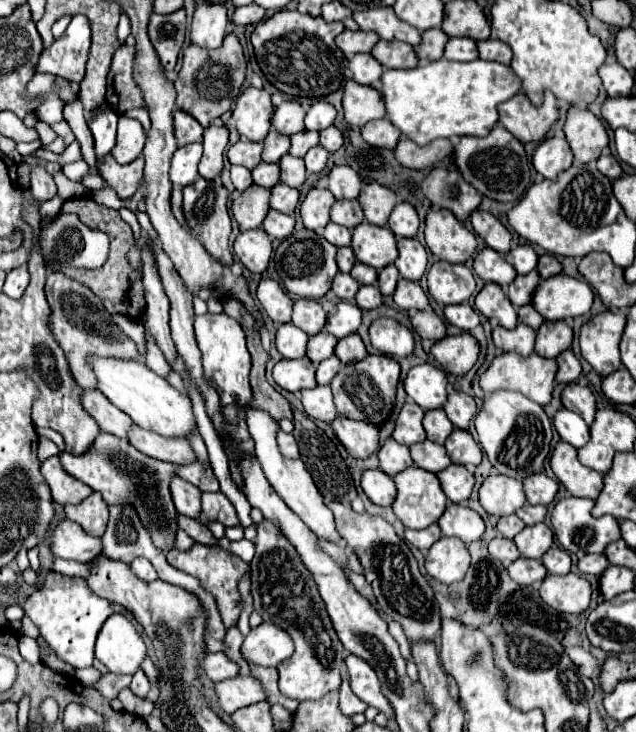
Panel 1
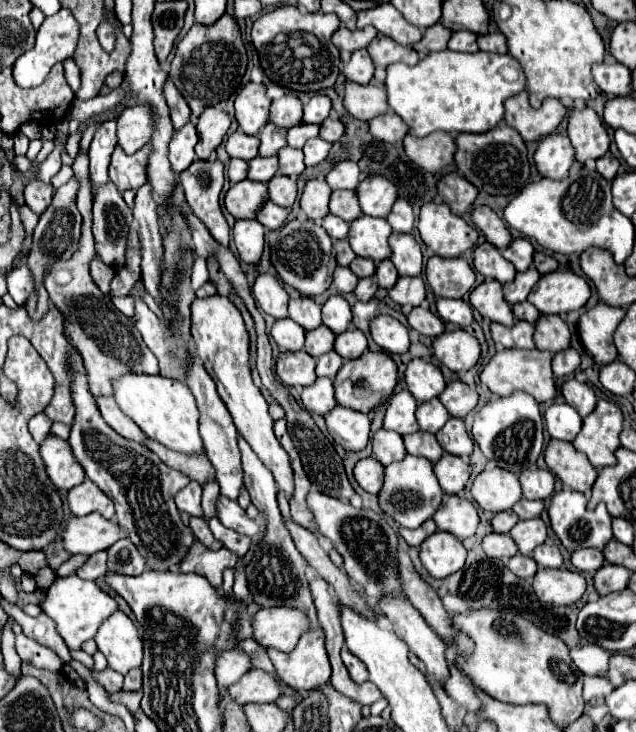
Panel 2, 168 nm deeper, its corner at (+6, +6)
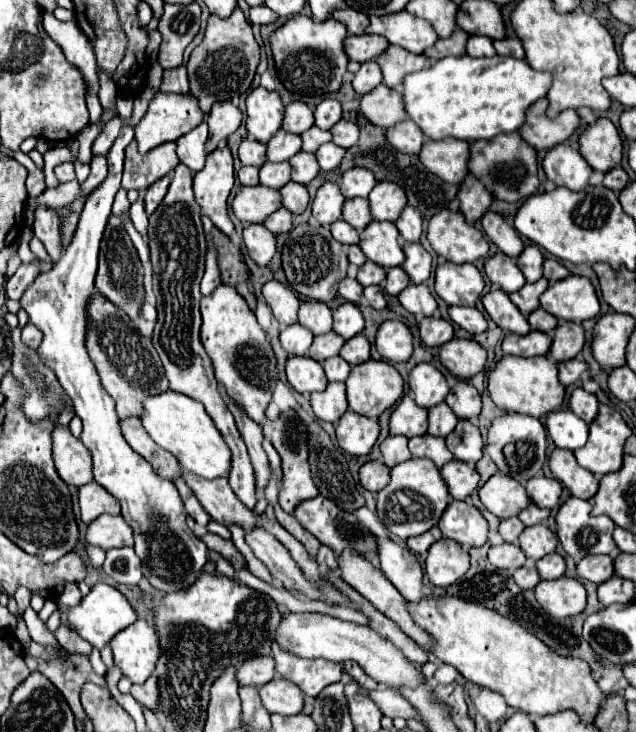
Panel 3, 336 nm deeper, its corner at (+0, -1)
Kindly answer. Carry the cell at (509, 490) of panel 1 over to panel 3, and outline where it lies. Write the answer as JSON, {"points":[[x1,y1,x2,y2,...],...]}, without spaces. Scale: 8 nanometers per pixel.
{"points":[[501,473,489,477,489,481,479,489,479,499,487,511,497,515,499,519,507,519,519,515,529,505,529,497,525,487]]}

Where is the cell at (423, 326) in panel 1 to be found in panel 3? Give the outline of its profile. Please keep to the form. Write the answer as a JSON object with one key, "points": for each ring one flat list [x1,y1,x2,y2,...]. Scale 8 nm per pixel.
{"points":[[425,317,419,323,419,335,421,335,421,341,427,347,439,347,439,345,443,345,443,343,453,339,453,327,445,319]]}

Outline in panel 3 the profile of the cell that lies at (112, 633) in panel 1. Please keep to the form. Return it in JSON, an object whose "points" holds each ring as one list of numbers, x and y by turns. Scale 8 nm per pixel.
{"points":[[137,619,131,627,119,631,111,639,111,649,115,665,119,665,123,675,137,685,147,681,163,653,155,627,145,619]]}

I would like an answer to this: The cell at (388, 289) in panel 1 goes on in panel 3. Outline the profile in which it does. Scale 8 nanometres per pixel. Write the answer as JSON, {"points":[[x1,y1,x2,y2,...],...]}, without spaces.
{"points":[[391,267,391,269,387,269,385,291,387,291,389,295,399,295,407,285,409,285,409,275,407,275,401,267]]}

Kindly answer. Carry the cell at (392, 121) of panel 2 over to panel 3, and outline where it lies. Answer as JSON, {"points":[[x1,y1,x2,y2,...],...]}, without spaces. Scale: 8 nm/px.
{"points":[[405,119,395,127,391,127,387,131,387,139,397,151,403,151,407,155,419,155,423,147,423,131,415,127,411,119]]}

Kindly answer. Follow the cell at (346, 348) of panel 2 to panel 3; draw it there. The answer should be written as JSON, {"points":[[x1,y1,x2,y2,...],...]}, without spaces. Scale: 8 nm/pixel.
{"points":[[355,335,355,339,345,341,341,353,339,353,349,365,359,365,369,361,369,341,365,335]]}

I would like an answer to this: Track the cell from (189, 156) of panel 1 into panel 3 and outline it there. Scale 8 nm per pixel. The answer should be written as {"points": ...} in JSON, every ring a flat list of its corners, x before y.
{"points":[[205,121,177,139,177,155,181,163,185,163,193,173,197,173,205,165,205,157,207,157,205,141,207,141]]}

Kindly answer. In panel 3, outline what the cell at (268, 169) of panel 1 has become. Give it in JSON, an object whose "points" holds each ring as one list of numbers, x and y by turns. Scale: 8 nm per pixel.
{"points":[[267,161,261,167,259,177,261,177,261,185,273,187,273,189,281,189,291,179,291,165,287,161,283,161,283,163]]}

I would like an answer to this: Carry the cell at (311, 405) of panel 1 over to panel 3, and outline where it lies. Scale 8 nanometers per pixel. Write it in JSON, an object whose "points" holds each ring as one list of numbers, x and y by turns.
{"points":[[329,383,325,391,311,393,311,407,319,419,337,423,337,419,349,409,345,399,345,383]]}

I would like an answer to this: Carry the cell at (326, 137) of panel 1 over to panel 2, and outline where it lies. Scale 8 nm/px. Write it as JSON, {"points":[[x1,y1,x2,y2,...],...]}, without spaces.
{"points":[[327,118,327,120,323,120,323,124,321,124,321,132,319,132,319,138,323,138,323,140,327,140,327,142,337,142,341,136,343,136,343,124,339,122,339,120,333,120,333,118]]}

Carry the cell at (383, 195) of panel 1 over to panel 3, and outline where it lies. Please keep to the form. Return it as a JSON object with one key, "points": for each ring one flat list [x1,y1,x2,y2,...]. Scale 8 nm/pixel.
{"points":[[381,181,369,193,369,205,375,221,397,221,407,205,407,195,397,183]]}

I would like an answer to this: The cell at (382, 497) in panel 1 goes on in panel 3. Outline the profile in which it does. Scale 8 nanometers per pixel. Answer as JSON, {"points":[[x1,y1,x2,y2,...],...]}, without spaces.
{"points":[[367,461,359,469,359,479,367,491,377,493,389,483,389,467,383,465,381,461]]}

